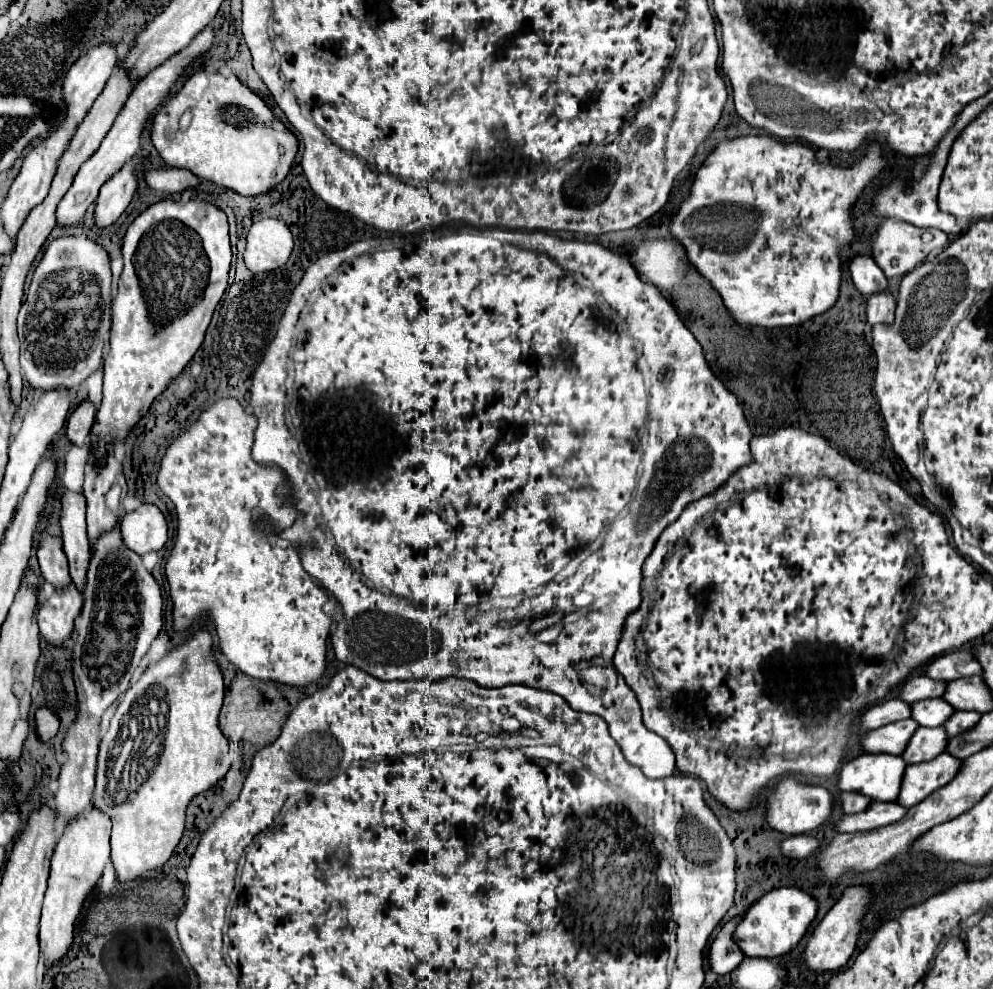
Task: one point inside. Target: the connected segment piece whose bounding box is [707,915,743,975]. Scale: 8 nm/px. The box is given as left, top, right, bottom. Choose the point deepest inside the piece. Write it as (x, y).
(724, 955)

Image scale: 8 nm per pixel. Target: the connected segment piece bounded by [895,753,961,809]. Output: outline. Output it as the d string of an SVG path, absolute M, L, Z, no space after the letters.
M941 753L937 759L921 763L921 765L907 765L901 793L895 803L909 809L929 797L935 789L947 785L947 781L959 771L961 761L951 757L949 753Z

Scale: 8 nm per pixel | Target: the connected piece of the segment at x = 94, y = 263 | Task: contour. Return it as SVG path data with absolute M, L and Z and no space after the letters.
M63 235L49 243L33 273L27 299L17 321L21 339L21 369L33 389L43 393L59 387L75 389L101 367L103 341L111 329L111 279L111 259L101 243L89 239L87 235Z

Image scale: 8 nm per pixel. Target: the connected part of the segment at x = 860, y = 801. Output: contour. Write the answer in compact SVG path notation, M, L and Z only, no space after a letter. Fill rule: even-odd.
M841 793L839 801L841 801L843 813L859 813L859 811L863 811L871 803L869 797L861 797L857 793Z

